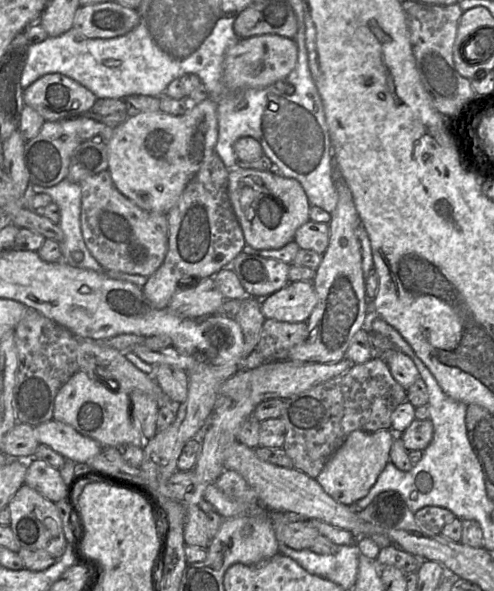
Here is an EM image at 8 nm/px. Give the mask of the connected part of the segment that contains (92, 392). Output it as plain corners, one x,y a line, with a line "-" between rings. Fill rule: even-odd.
78,370
57,392
54,400
53,419
73,427
80,434
99,442
103,447
123,448
127,445
144,448
145,437
142,434
136,418
129,394
123,391
112,390
107,386
109,380
92,379
87,373

